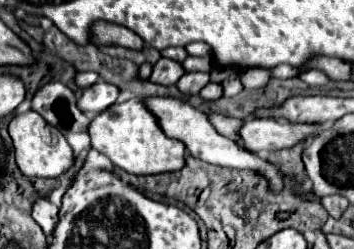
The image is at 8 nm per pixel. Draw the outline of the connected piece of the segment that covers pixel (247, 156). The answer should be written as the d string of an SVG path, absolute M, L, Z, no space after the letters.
M151 96L145 100L145 106L151 114L155 114L159 126L165 130L165 134L173 140L179 140L185 144L185 148L189 150L191 156L201 158L209 164L217 164L217 166L229 166L229 168L247 168L247 170L257 170L259 174L263 174L265 178L271 180L271 188L279 190L283 184L283 178L277 170L277 166L273 166L271 162L267 162L265 158L261 158L259 154L251 154L247 150L243 150L237 142L233 142L231 138L221 136L211 122L207 120L207 114L203 114L201 110L193 108L191 104L179 100L179 98L169 98L169 96Z

